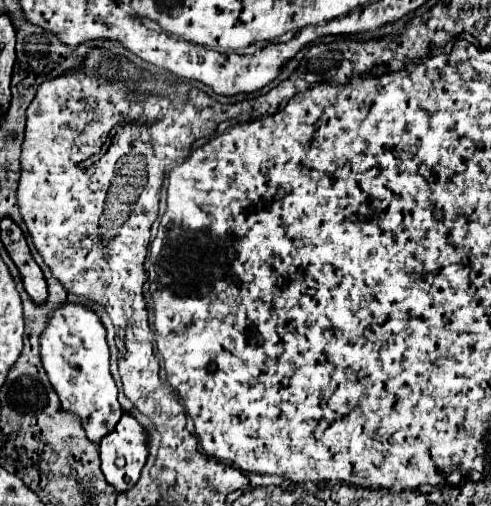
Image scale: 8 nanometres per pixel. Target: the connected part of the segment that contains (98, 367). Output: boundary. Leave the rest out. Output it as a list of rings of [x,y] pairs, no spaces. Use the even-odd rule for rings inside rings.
[[[63,302],[55,308],[53,314],[47,316],[47,326],[41,332],[41,360],[63,410],[81,418],[91,442],[99,442],[107,432],[115,430],[123,410],[117,402],[117,386],[109,372],[105,326],[93,310],[73,302]]]

